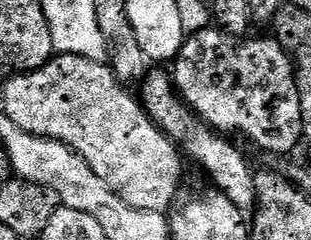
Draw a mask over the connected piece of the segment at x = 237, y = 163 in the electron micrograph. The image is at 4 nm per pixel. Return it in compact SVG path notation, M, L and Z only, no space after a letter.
M161 67L150 68L144 81L140 82L140 98L145 106L145 114L163 130L170 141L178 146L186 158L191 157L197 164L209 172L212 184L220 189L239 211L248 214L256 210L257 195L255 193L255 172L254 166L249 166L249 161L232 145L230 138L226 134L218 133L212 129L196 111L183 100L181 94L177 92L172 76L165 73Z

